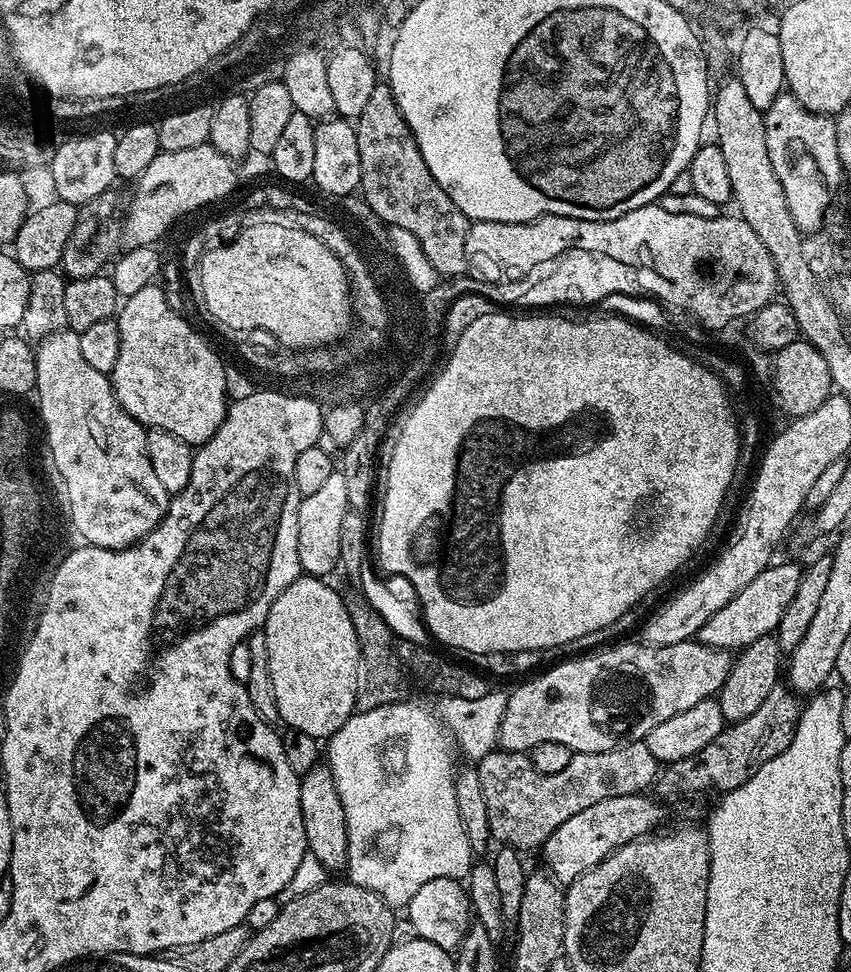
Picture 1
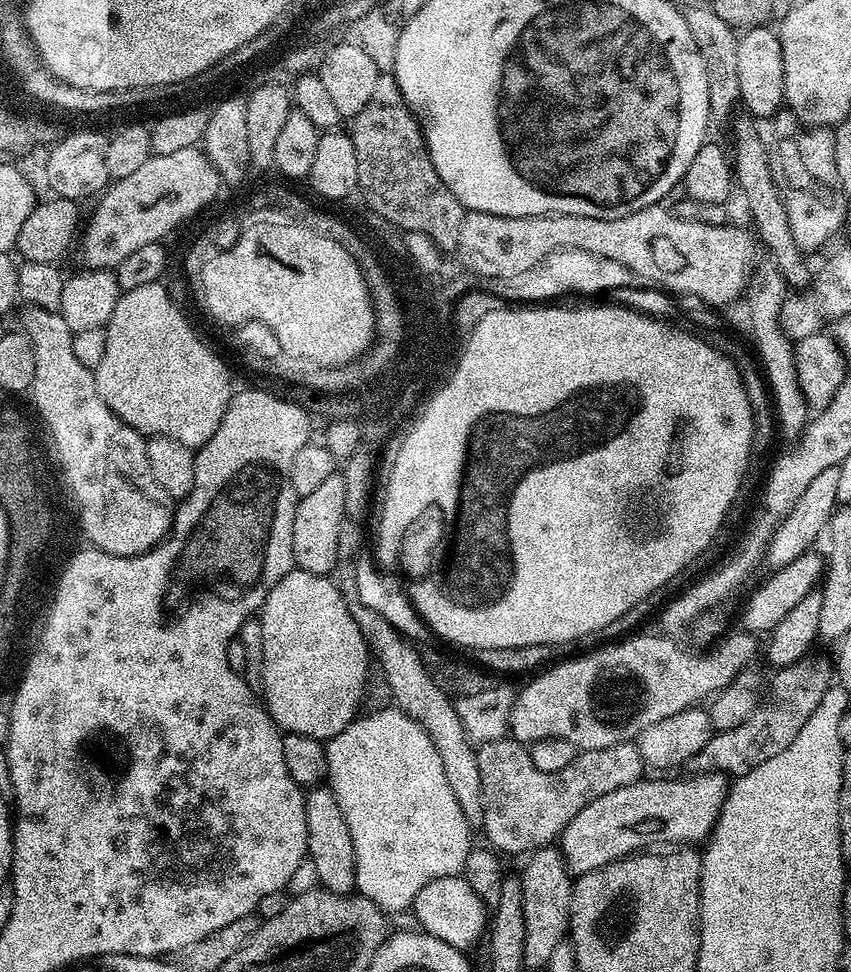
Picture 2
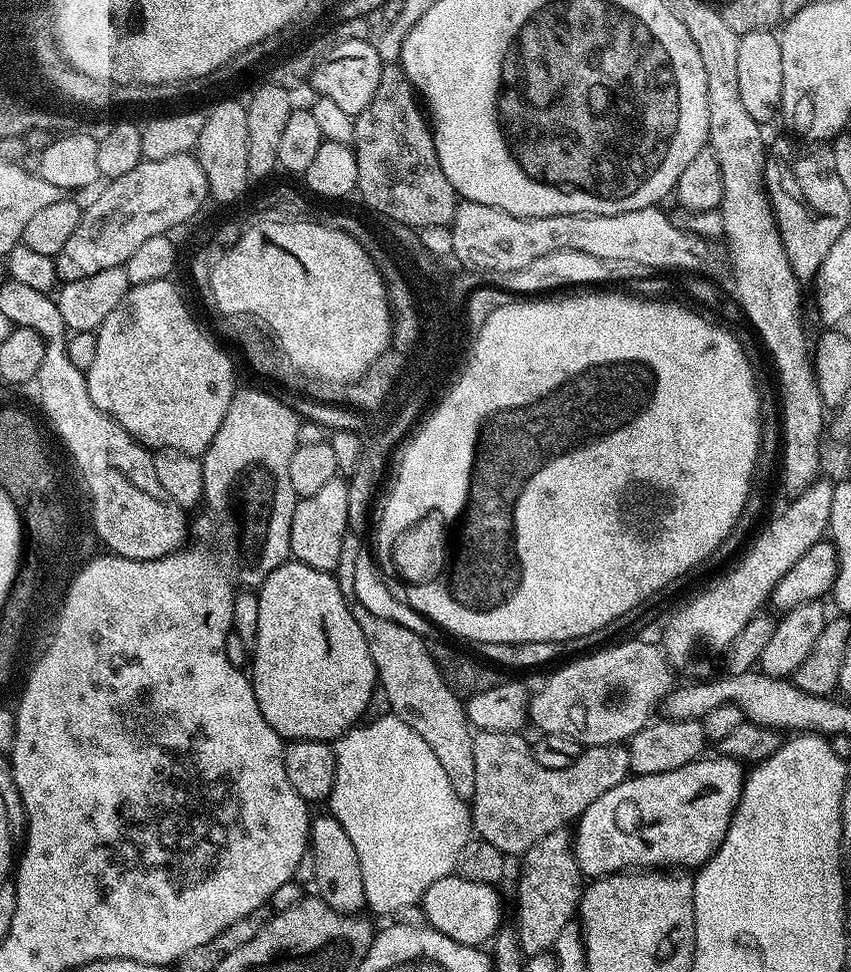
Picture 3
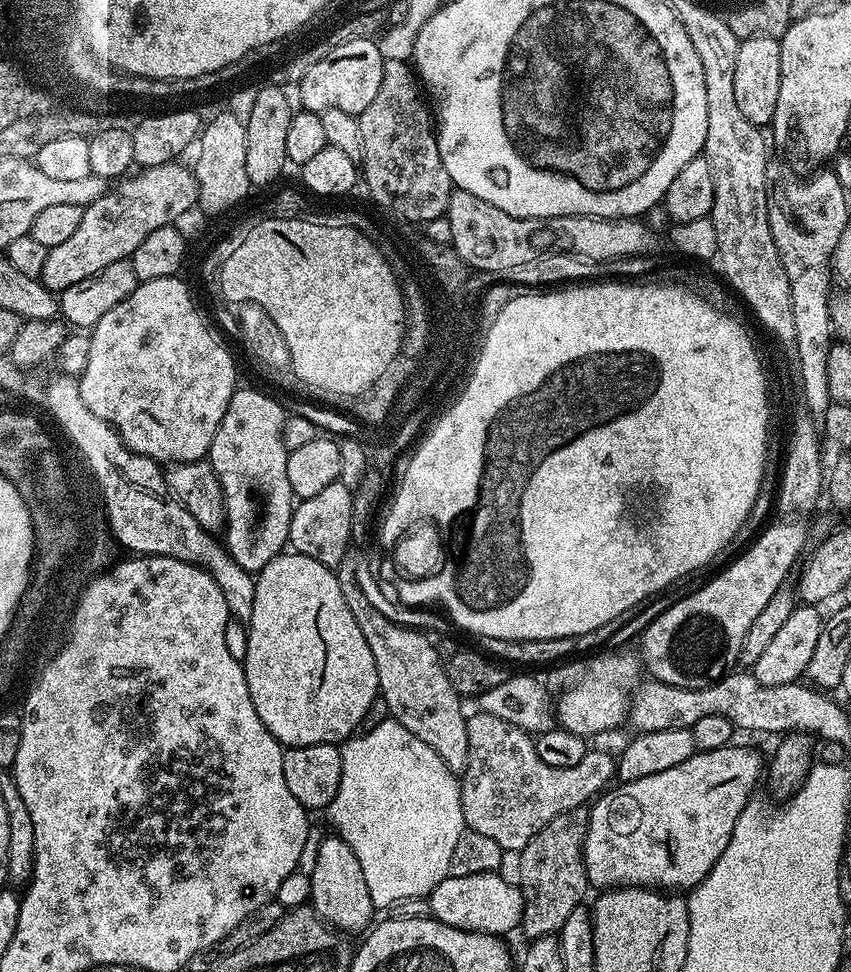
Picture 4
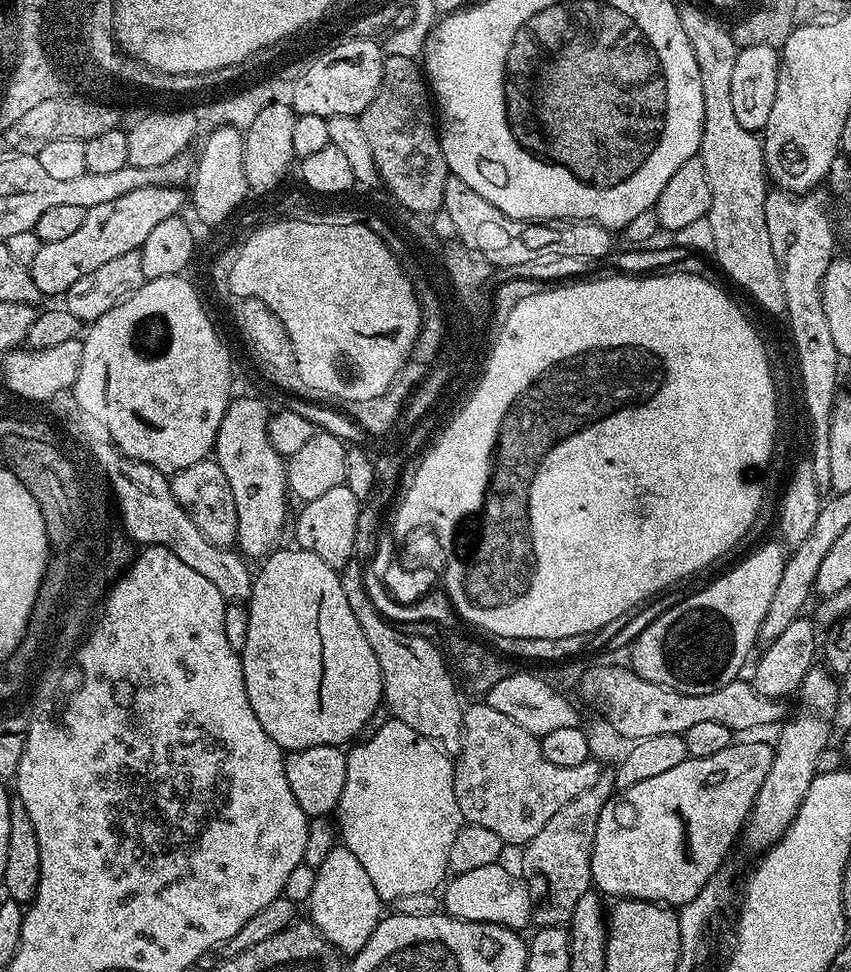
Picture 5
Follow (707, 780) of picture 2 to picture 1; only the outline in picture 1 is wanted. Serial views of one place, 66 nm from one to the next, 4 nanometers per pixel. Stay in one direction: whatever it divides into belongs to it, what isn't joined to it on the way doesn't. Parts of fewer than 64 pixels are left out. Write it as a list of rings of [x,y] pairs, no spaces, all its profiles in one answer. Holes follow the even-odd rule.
[[[640,794],[608,798],[574,814],[574,818],[567,822],[562,822],[562,826],[558,826],[558,830],[554,830],[554,834],[550,834],[542,846],[544,864],[549,868],[547,871],[551,879],[561,886],[570,885],[582,873],[598,866],[598,862],[605,860],[615,848],[647,835],[651,829],[648,827],[655,822],[656,816],[648,809],[644,798]]]

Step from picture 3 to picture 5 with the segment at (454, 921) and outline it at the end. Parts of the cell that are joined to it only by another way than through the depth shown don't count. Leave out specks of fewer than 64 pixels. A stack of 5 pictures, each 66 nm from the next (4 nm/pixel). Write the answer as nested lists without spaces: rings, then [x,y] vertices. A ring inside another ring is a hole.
[[[497,862],[490,866],[482,866],[479,870],[455,873],[442,888],[443,911],[466,922],[500,924],[503,928],[513,930],[529,927],[532,924],[532,899],[527,883],[520,878],[515,880],[502,865],[503,863]]]

